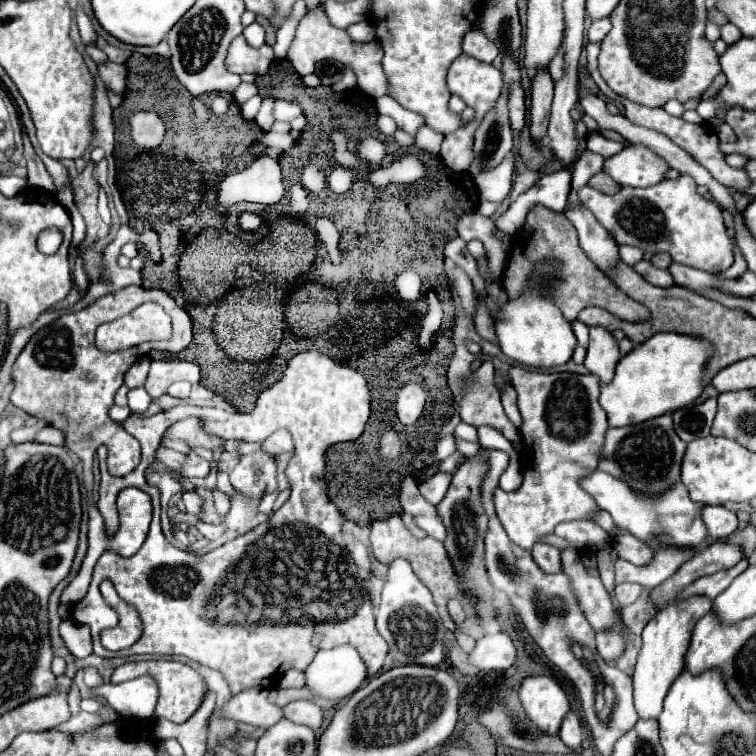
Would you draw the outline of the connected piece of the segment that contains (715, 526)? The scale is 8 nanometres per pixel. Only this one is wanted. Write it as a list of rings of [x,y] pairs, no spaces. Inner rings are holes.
[[[708,505],[702,509],[702,519],[708,527],[708,535],[714,539],[724,539],[728,535],[732,535],[738,527],[738,519],[734,511],[728,511],[726,507],[718,505]]]

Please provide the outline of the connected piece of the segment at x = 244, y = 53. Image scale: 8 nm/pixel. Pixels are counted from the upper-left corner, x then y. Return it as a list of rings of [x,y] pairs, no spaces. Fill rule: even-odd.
[[[240,35],[232,41],[226,57],[226,67],[232,73],[254,73],[254,75],[264,75],[274,59],[272,47],[262,45],[262,47],[250,47],[246,39]]]

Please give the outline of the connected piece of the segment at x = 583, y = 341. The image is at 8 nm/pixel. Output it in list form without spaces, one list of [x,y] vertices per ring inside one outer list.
[[[572,321],[572,329],[576,333],[576,339],[578,339],[578,345],[582,347],[588,347],[588,327],[580,321]]]

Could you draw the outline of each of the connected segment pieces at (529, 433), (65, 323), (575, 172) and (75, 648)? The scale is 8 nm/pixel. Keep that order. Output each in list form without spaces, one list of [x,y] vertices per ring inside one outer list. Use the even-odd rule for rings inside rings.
[[[512,367],[508,371],[508,379],[518,393],[518,409],[522,415],[520,463],[524,469],[524,483],[514,493],[496,489],[494,505],[496,505],[496,513],[502,521],[508,537],[516,545],[520,545],[524,549],[532,549],[536,539],[546,533],[552,533],[558,523],[574,521],[574,519],[590,519],[592,513],[598,509],[594,499],[584,489],[580,489],[578,477],[596,469],[608,423],[606,423],[606,413],[598,403],[600,385],[598,385],[596,375],[590,375],[590,373],[586,373],[586,375],[536,373],[536,371],[524,371],[522,367]]]
[[[138,285],[124,287],[116,293],[108,293],[88,305],[86,309],[78,313],[68,313],[56,319],[46,329],[38,331],[26,349],[20,353],[20,357],[14,363],[14,391],[10,395],[10,401],[26,411],[32,417],[38,417],[46,421],[48,425],[60,429],[64,433],[64,447],[74,451],[82,465],[82,483],[86,487],[86,493],[92,493],[94,487],[94,475],[92,475],[92,457],[100,445],[106,445],[110,449],[108,455],[108,469],[114,473],[114,477],[124,477],[126,473],[132,473],[140,461],[140,445],[134,437],[130,437],[122,423],[112,421],[108,415],[108,409],[114,405],[114,395],[124,383],[124,373],[130,369],[130,365],[150,353],[152,349],[168,351],[168,353],[180,353],[184,351],[192,341],[192,321],[188,313],[176,305],[176,301],[162,289],[142,289]],[[154,301],[160,303],[164,309],[174,311],[174,337],[172,341],[164,343],[144,343],[134,349],[116,351],[116,353],[102,353],[94,345],[94,331],[102,323],[116,321],[118,317],[130,313],[138,305]]]
[[[584,149],[584,151],[578,155],[578,159],[576,159],[574,167],[572,167],[572,193],[570,193],[570,201],[578,203],[578,197],[576,197],[578,187],[586,185],[588,179],[590,179],[594,173],[602,171],[602,161],[604,161],[602,155],[594,153],[594,151],[588,151],[588,149]]]
[[[68,619],[60,623],[60,637],[74,657],[88,657],[92,653],[90,631],[80,625],[72,625]]]

